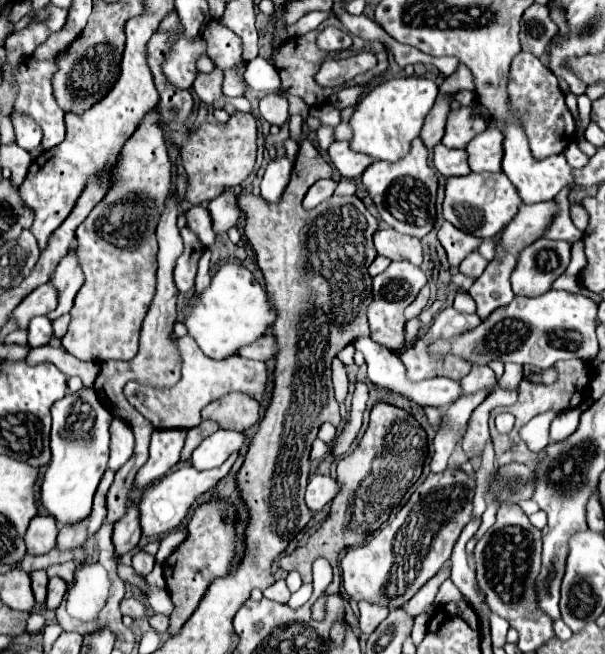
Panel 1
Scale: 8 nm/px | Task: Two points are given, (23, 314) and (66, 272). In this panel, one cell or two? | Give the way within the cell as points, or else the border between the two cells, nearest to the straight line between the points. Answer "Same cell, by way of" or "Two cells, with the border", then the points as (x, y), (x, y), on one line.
Two cells, with the border (47, 316), (50, 312), (53, 312), (58, 305), (58, 293), (51, 282)

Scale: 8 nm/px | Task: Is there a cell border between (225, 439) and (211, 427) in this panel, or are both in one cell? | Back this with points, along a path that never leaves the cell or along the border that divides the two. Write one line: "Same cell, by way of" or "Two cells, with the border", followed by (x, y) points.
Two cells, with the border (190, 462), (194, 450), (208, 436), (217, 432), (221, 427)

